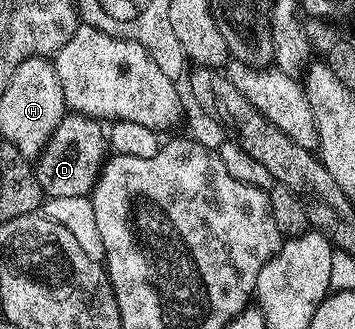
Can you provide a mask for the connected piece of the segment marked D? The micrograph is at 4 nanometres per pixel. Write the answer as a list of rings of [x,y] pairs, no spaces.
[[[67,114],[53,131],[53,139],[49,141],[41,155],[36,157],[35,167],[39,186],[44,190],[46,197],[89,196],[93,187],[97,185],[97,177],[105,167],[106,159],[106,129],[91,116]]]

